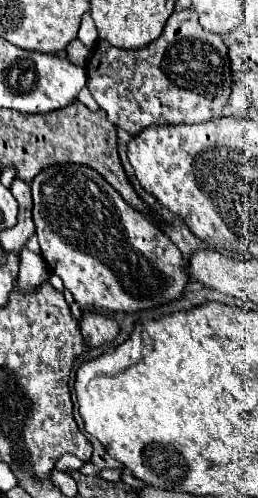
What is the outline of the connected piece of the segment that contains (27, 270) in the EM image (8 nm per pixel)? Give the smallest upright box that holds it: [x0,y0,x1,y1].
[18,249,50,291]

